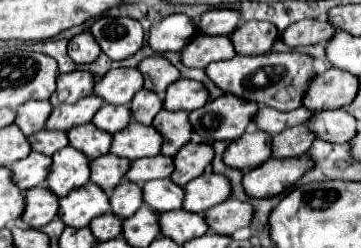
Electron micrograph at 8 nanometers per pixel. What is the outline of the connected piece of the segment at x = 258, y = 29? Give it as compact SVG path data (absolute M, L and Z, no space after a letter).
M243 22L231 34L231 42L237 54L257 56L267 54L277 38L275 26L267 22Z

